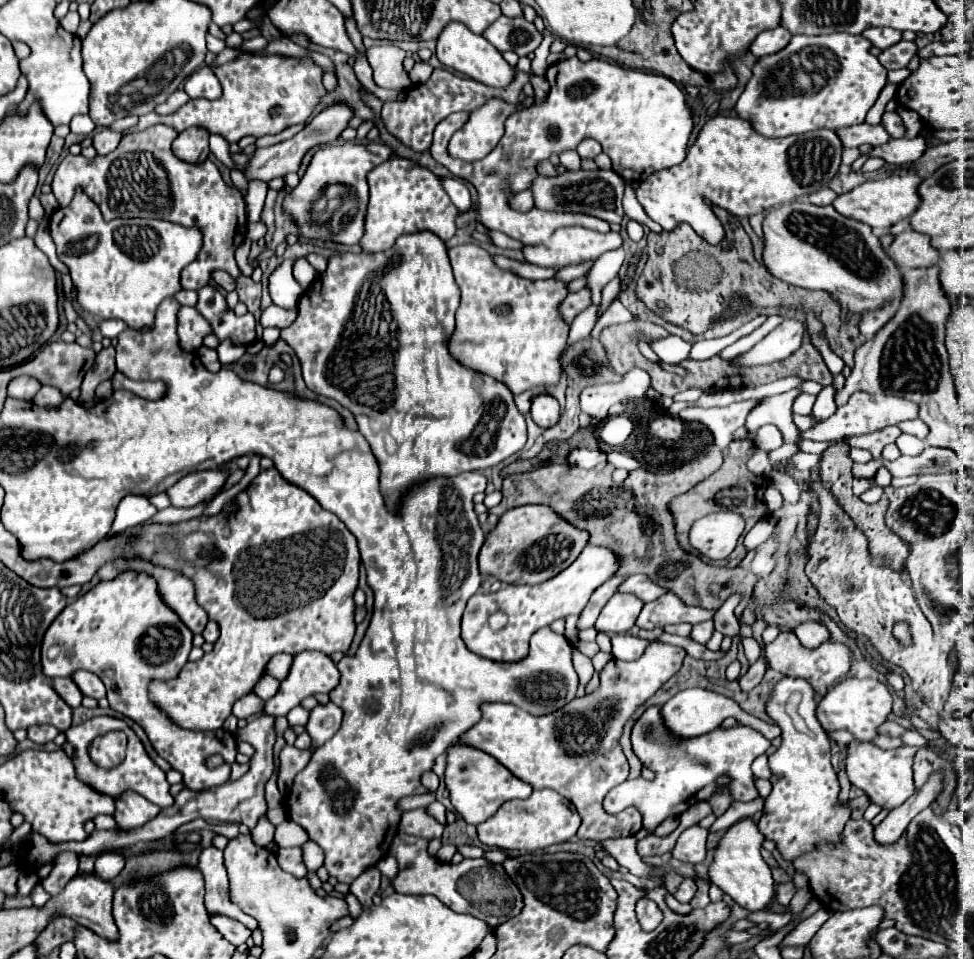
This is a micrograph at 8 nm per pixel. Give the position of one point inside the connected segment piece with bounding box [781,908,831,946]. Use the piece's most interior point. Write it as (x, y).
(804, 932)

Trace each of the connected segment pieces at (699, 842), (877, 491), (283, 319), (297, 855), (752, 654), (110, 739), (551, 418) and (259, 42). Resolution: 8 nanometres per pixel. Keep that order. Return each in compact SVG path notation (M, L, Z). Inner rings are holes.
M699 824L689 826L681 832L681 836L673 848L673 856L683 862L701 864L707 858L705 842L707 842L707 830L701 828Z
M875 484L868 491L864 492L860 496L860 499L867 504L872 504L878 502L883 496L883 487L877 486L877 484Z
M271 304L269 308L263 310L261 314L261 326L263 328L289 328L297 318L297 308L293 310L285 310L285 308L279 308L275 304Z
M279 848L277 850L279 866L297 878L306 876L305 864L303 864L303 852L301 848Z
M744 638L742 640L745 656L747 657L750 665L756 662L761 655L761 648L753 638Z
M111 732L111 734L97 738L91 744L89 754L97 764L103 764L101 758L105 758L105 766L115 766L125 756L125 746L127 746L125 734L123 732Z
M537 396L533 398L533 404L531 404L531 416L537 426L551 428L561 418L559 402L553 396Z
M257 36L255 38L244 40L241 48L241 51L256 52L263 50L268 44L268 41L264 37Z

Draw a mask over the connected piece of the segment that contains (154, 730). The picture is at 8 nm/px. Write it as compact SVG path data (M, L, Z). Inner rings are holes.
M125 570L125 572L117 574L113 580L99 582L87 594L79 596L73 604L67 604L63 608L63 612L53 620L51 628L45 632L43 650L41 650L41 664L43 664L43 674L49 678L55 678L55 676L67 678L67 676L71 676L71 672L75 672L79 668L97 674L107 688L109 706L115 712L129 716L131 720L135 720L145 730L145 734L147 734L149 742L153 744L153 748L157 750L157 754L161 758L165 758L173 770L183 774L183 784L187 788L203 790L203 788L219 786L219 784L229 780L231 764L235 762L235 754L237 754L234 735L225 730L228 734L223 739L219 739L217 732L183 730L183 728L175 726L167 716L163 716L163 712L159 712L159 708L149 700L149 682L155 678L157 680L175 678L187 662L187 656L193 648L191 642L193 642L193 632L163 602L163 598L159 596L157 580L147 572ZM55 646L57 646L57 654L49 658L49 650ZM211 754L219 754L225 764L221 764L217 768L207 768L207 758Z

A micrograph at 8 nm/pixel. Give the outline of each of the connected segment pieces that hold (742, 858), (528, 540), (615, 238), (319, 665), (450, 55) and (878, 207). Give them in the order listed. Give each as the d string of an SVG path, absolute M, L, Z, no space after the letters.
M751 820L737 822L735 826L731 826L727 830L723 840L719 842L717 852L715 852L715 860L709 866L711 884L717 884L725 894L729 894L733 898L733 902L737 902L741 908L745 908L749 912L765 910L775 896L771 870L759 852L763 840L765 840L763 834L759 832L759 828Z
M543 504L507 510L487 536L479 552L481 574L491 574L505 584L539 584L571 566L587 546L587 532L567 524L563 516Z
M565 226L553 232L551 238L547 238L543 244L533 244L533 246L523 246L523 256L529 264L537 264L537 266L567 266L567 264L579 264L585 260L595 260L599 258L603 252L619 248L623 244L621 234L619 232L595 232L595 230L587 230L583 226Z
M299 652L293 656L293 664L289 668L287 678L281 682L279 692L271 700L265 702L265 712L273 714L273 716L287 716L287 712L291 708L295 708L297 704L301 704L303 698L315 696L315 694L329 694L333 688L337 688L337 684L339 684L339 670L327 654L323 654L323 652Z
M459 22L447 24L443 28L443 32L437 36L437 58L447 68L453 68L453 70L477 80L477 82L487 84L487 86L505 88L511 84L513 72L515 72L515 68L511 68L505 62L501 52L491 42L487 42L481 34L473 34L465 24L459 24Z
M905 174L905 176L887 176L875 182L863 182L857 188L853 188L847 194L837 196L837 200L833 202L835 210L843 216L855 218L855 220L863 220L865 224L869 224L875 230L887 230L893 224L897 224L903 218L909 218L911 212L919 206L919 184L923 182L921 176L917 174Z

